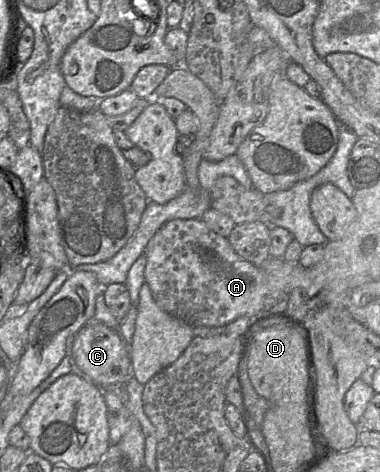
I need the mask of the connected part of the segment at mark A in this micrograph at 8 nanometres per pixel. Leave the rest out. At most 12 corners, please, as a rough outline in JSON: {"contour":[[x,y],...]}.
{"contour":[[201,219],[144,254],[156,304],[193,327],[263,312],[262,269]]}

